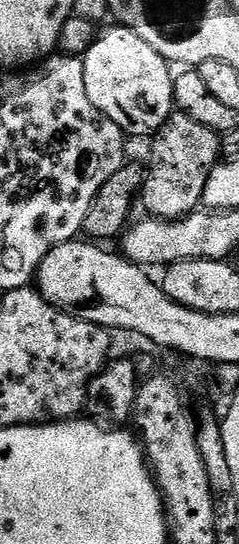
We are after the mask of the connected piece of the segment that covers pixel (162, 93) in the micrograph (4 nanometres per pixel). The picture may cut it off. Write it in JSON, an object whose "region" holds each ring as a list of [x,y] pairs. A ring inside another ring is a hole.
{"region":[[[111,24],[108,30],[100,29],[82,60],[89,100],[93,100],[96,108],[109,116],[113,124],[121,127],[124,135],[136,134],[139,138],[154,135],[176,109],[172,63],[166,62],[157,48],[145,44],[128,26]]]}

